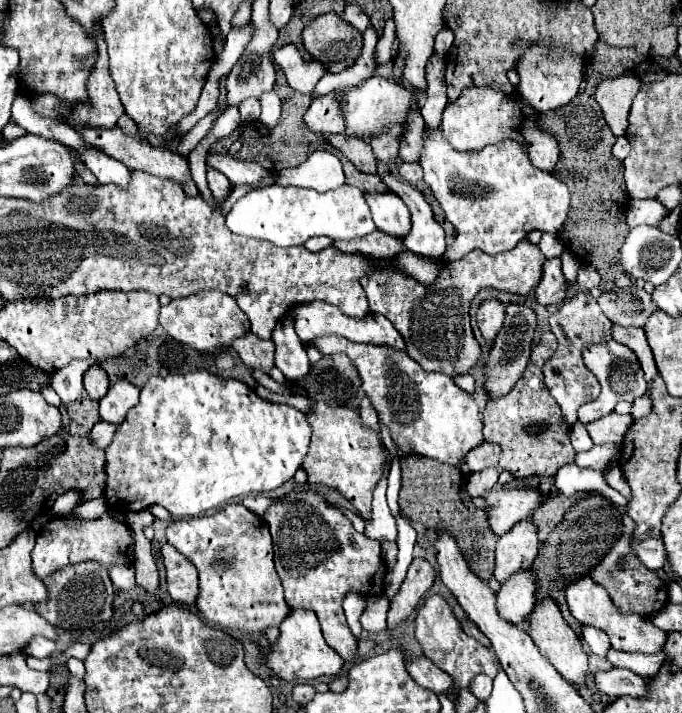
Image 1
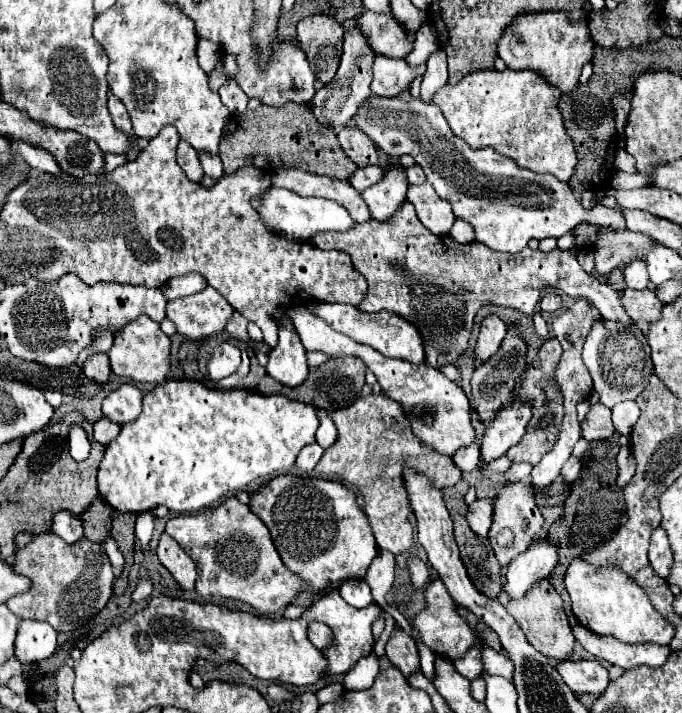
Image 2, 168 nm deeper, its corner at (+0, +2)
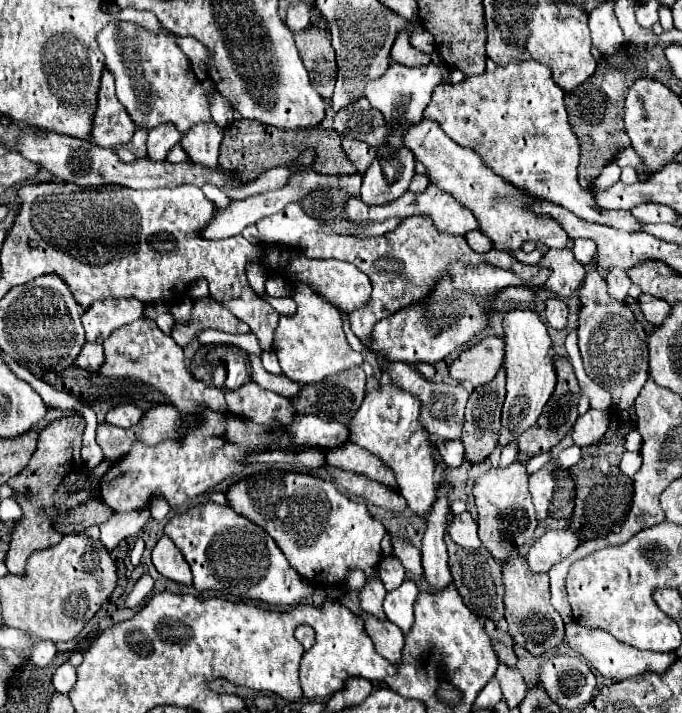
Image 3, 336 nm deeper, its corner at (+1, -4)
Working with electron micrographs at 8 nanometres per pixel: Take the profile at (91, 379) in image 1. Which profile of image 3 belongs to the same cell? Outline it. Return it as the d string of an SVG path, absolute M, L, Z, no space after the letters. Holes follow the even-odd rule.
M85 344L79 358L75 360L75 364L87 372L97 372L105 362L103 356L103 346L101 344Z

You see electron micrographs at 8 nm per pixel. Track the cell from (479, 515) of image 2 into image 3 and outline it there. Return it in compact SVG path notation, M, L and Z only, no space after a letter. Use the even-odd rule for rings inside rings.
M463 512L453 518L449 524L449 536L453 542L457 542L463 548L479 548L479 534L477 534L477 522L469 512Z

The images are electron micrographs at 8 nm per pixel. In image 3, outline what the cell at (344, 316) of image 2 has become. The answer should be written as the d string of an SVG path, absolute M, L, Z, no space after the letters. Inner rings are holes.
M453 262L447 268L447 276L443 278L443 282L439 282L439 286L431 292L427 300L423 300L419 306L411 306L407 310L395 312L389 318L379 320L371 332L369 344L389 362L437 364L487 326L487 310L483 308L483 304L487 304L489 296L493 296L499 288L519 284L531 282L521 282L517 276L509 274L509 270L497 268L487 262L477 266Z

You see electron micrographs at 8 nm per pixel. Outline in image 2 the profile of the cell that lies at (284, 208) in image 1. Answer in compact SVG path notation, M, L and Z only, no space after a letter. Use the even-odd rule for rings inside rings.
M270 188L264 196L264 202L258 214L270 232L276 232L288 240L308 240L316 232L326 232L326 230L344 232L354 226L354 220L350 218L348 210L342 208L340 204L324 198L302 198L302 196L296 196L296 192L290 192L284 188Z

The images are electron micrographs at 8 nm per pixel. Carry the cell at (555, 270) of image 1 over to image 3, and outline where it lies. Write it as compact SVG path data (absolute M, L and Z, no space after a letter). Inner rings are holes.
M559 298L547 300L545 316L547 316L547 322L549 322L553 328L557 328L557 330L565 328L565 324L567 324L567 314L569 314L569 310L567 310L567 304L565 304L563 300L559 300Z

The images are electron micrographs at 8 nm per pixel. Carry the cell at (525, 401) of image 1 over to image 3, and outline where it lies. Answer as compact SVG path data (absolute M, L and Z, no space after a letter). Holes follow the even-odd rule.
M557 358L553 366L555 366L555 372L557 372L555 390L553 390L547 406L543 408L543 414L539 416L539 422L517 438L519 454L523 454L523 456L539 456L539 454L549 452L551 446L559 444L559 440L573 428L573 424L577 420L577 402L579 402L581 394L579 394L577 378L573 374L573 366L571 366L571 362L567 358Z

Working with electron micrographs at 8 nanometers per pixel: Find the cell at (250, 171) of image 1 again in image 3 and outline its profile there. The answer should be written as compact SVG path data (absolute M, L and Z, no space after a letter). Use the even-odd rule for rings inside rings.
M111 20L97 34L97 42L99 42L101 52L105 54L105 66L107 66L107 70L111 70L111 74L115 78L117 98L139 128L145 126L147 130L153 130L161 124L173 124L181 134L187 134L189 128L199 122L207 122L207 124L213 122L211 110L209 110L209 98L215 94L215 84L211 84L209 80L199 80L195 76L191 62L177 46L177 36L171 34L171 30L161 28L159 32L153 32L135 22Z

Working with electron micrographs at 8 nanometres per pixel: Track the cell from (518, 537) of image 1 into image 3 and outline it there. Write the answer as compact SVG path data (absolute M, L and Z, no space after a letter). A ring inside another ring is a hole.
M513 462L509 468L505 470L489 470L485 474L481 474L475 480L473 486L473 494L475 494L475 504L479 508L479 538L483 542L483 546L499 560L505 562L505 558L509 556L507 550L503 550L499 546L501 538L509 538L513 540L513 544L517 548L521 548L523 544L529 542L529 538L533 536L535 528L537 528L537 516L535 516L535 506L531 502L531 494L529 494L529 484L527 484L527 470L521 462Z

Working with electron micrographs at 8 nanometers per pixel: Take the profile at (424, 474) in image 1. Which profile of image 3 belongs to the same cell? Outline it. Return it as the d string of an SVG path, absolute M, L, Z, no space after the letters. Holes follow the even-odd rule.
M445 532L445 542L447 542L447 550L449 550L449 570L453 574L453 582L459 590L463 602L477 616L485 616L489 620L503 618L505 608L503 608L503 566L501 566L501 562L497 562L485 548L463 550L449 538L449 532Z

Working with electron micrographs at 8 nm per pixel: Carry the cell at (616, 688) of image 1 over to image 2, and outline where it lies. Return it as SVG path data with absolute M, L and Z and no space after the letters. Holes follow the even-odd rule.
M564 660L554 668L574 694L602 694L610 682L608 672L596 660Z

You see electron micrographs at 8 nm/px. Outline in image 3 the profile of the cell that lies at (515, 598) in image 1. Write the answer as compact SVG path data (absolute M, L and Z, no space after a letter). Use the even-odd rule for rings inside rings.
M571 530L545 532L527 550L527 554L525 554L527 566L533 574L545 574L551 570L553 564L567 558L577 548L577 544L579 544L577 534Z

